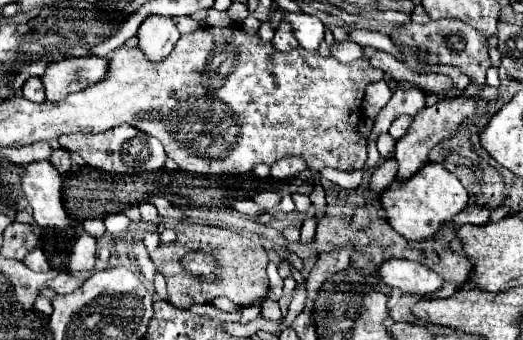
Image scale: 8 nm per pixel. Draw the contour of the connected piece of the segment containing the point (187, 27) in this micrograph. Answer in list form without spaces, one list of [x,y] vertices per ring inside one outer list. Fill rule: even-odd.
[[[176,16],[173,18],[174,22],[176,22],[176,25],[178,26],[178,30],[180,30],[182,35],[195,32],[196,30],[206,26],[205,22],[196,21],[188,16]]]

